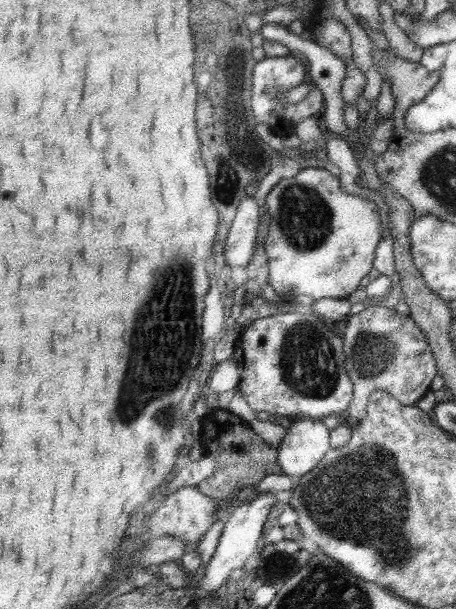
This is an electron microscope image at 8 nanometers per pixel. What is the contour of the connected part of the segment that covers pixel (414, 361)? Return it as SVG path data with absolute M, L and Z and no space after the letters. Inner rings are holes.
M367 303L359 313L347 316L342 351L352 382L352 397L345 409L352 423L365 416L368 396L373 391L385 391L405 406L415 405L430 390L429 384L436 374L436 362L425 335L411 317L379 305Z

